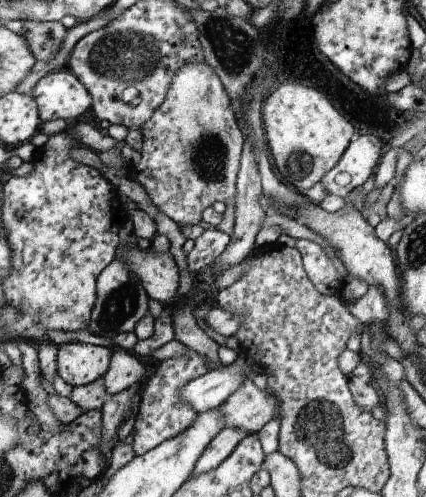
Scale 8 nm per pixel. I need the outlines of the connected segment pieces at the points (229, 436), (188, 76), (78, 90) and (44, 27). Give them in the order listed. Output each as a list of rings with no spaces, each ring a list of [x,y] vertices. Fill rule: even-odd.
[[[236,428],[222,429],[208,444],[208,448],[202,453],[200,460],[196,462],[191,478],[198,478],[200,474],[218,468],[218,464],[222,464],[222,461],[226,460],[231,452],[234,452],[236,446],[246,435],[246,432],[240,432]]]
[[[207,62],[184,64],[176,71],[170,82],[166,100],[162,101],[150,120],[140,126],[140,130],[143,144],[139,154],[142,158],[132,167],[130,178],[139,182],[152,204],[172,218],[179,227],[200,224],[202,212],[214,202],[236,204],[236,183],[245,136],[233,112],[230,96],[220,77]]]
[[[66,67],[43,76],[30,95],[38,105],[42,124],[58,118],[78,123],[91,108],[90,93]]]
[[[24,20],[21,21],[22,32],[20,33],[34,55],[34,58],[39,61],[52,60],[60,46],[62,40],[68,32],[60,21],[34,21]]]

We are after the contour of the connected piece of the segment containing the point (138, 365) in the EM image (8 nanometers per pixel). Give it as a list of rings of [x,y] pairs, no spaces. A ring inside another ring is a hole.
[[[114,348],[108,372],[103,376],[104,386],[108,392],[106,401],[120,390],[130,388],[132,384],[144,383],[150,376],[148,370],[134,352]]]

